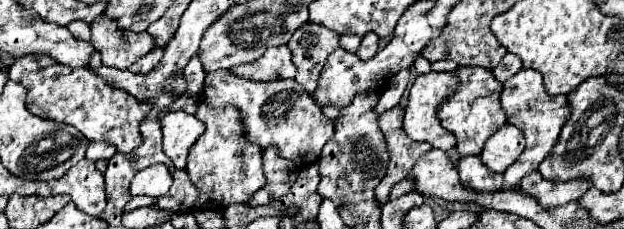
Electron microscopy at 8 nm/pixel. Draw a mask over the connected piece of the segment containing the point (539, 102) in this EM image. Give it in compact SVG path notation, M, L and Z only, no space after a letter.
M522 69L522 71L518 71L514 77L510 77L504 83L504 89L502 89L502 95L500 95L500 103L502 103L502 109L508 115L508 123L516 125L524 133L524 137L526 137L524 153L504 173L506 185L508 187L518 187L520 179L526 173L536 171L540 161L552 151L552 147L558 141L558 135L560 135L564 123L570 117L570 107L568 107L566 97L554 97L554 95L546 93L542 73L532 71L532 69Z

